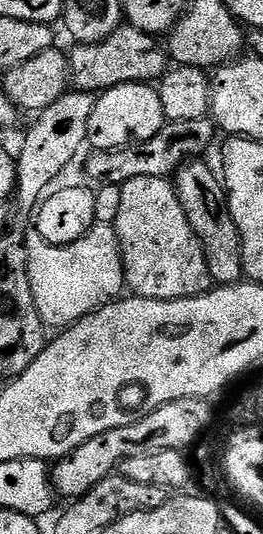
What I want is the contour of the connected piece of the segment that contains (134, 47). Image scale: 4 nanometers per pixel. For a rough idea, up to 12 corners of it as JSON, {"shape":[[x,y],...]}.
{"shape":[[134,30],[69,53],[79,93],[157,85],[167,53]]}

